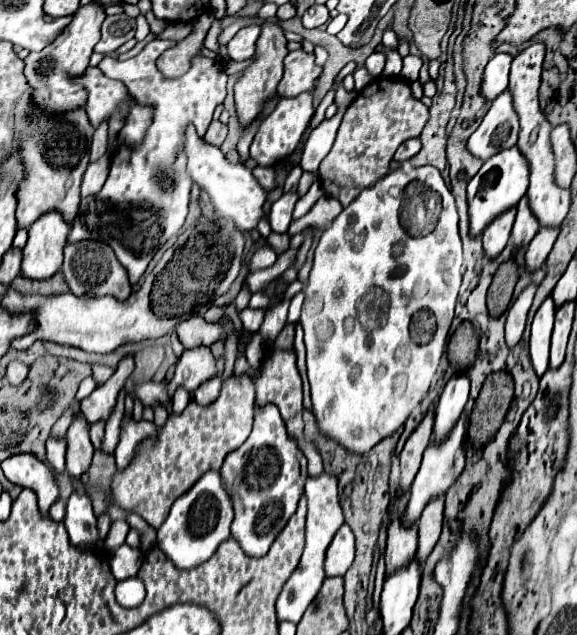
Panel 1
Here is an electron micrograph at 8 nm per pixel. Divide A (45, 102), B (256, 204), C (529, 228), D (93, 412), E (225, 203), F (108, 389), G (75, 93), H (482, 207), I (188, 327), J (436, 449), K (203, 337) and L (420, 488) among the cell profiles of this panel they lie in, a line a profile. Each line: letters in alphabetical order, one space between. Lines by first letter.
A G
B E
C
D F
H
I K
J L

